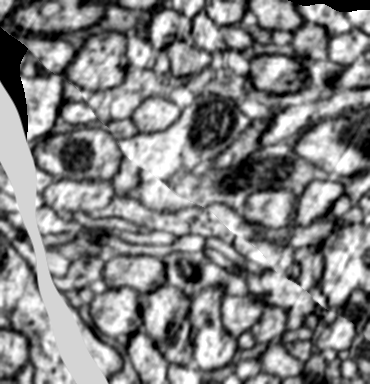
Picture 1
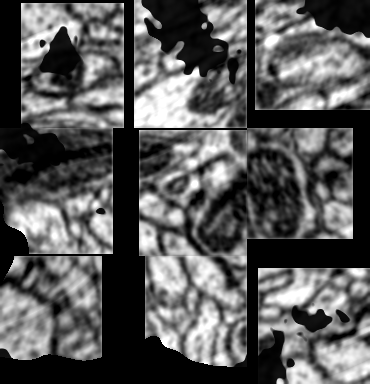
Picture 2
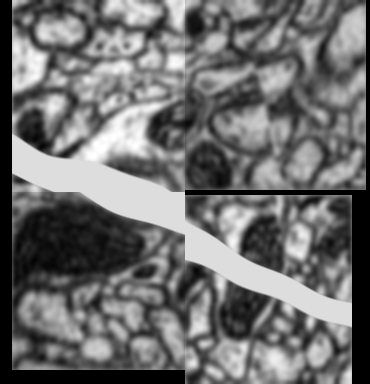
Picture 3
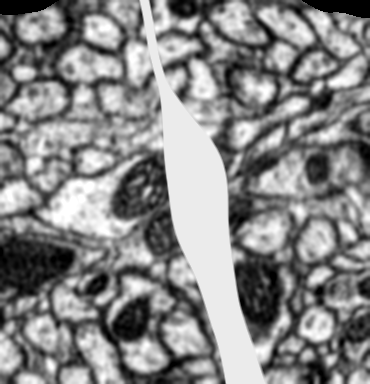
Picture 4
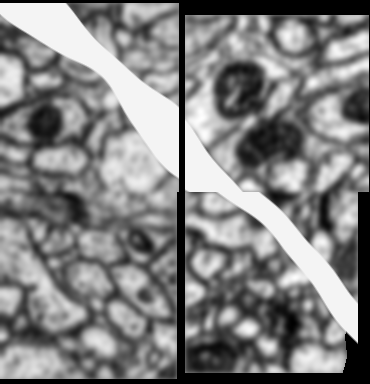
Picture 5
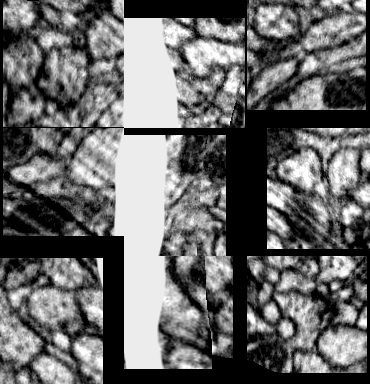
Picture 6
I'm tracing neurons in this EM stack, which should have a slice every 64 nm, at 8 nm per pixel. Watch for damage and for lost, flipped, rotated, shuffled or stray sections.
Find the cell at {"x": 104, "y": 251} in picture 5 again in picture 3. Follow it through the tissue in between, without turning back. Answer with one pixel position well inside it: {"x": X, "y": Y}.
{"x": 152, "y": 295}

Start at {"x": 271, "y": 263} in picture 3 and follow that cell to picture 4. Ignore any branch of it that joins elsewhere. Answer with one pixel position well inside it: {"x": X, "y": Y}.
{"x": 256, "y": 289}

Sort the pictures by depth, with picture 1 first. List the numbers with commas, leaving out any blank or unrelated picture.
1, 5, 6, 4, 2, 3

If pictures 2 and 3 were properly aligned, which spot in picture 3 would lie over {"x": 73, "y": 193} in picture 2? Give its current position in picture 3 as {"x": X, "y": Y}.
{"x": 82, "y": 276}

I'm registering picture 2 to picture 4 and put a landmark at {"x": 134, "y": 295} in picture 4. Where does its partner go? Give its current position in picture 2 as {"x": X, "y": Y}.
{"x": 222, "y": 201}

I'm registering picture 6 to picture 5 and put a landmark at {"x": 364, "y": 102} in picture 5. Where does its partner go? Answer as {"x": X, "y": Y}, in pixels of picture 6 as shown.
{"x": 348, "y": 86}

